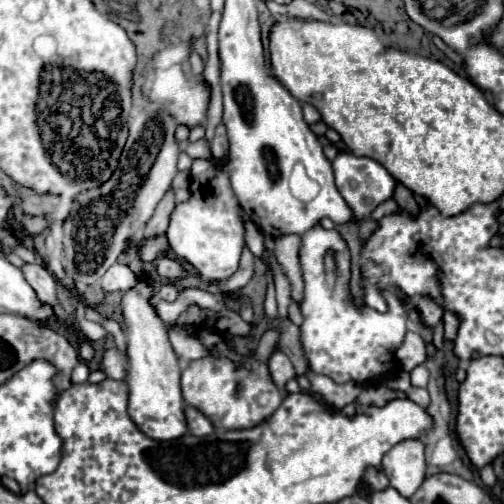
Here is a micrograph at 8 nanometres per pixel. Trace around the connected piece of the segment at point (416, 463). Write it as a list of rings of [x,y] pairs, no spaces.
[[[418,439],[398,443],[384,455],[382,471],[390,479],[390,485],[408,499],[424,481],[424,443]]]

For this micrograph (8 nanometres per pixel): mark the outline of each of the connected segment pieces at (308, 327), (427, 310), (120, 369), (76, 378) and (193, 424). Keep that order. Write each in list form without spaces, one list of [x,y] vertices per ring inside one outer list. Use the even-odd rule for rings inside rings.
[[[320,225],[312,227],[302,235],[300,247],[300,265],[304,273],[304,301],[300,305],[304,323],[302,331],[302,345],[306,357],[310,361],[310,369],[314,373],[326,375],[336,383],[344,381],[358,381],[358,383],[374,383],[380,377],[396,375],[396,361],[394,351],[402,343],[406,335],[408,315],[404,305],[392,291],[384,291],[384,299],[388,301],[388,311],[378,313],[374,309],[362,307],[356,309],[348,291],[350,283],[350,253],[346,243],[342,241],[336,229],[322,229]],[[334,251],[338,281],[334,287],[326,285],[326,271],[324,271],[324,255]]]
[[[416,297],[412,303],[416,303],[416,311],[420,311],[420,317],[424,319],[424,325],[434,329],[440,321],[442,321],[442,315],[444,311],[428,297]]]
[[[116,347],[104,351],[104,355],[102,355],[102,371],[110,379],[126,379],[126,365],[124,365],[124,359],[122,359],[122,355],[120,355],[120,351]]]
[[[80,361],[80,363],[78,363],[74,369],[72,369],[70,383],[86,383],[88,375],[90,375],[90,369],[88,369],[88,365],[86,365],[84,361]]]
[[[186,407],[186,421],[188,421],[188,431],[196,437],[204,437],[204,435],[212,435],[214,433],[214,425],[212,421],[200,413],[196,407]]]

